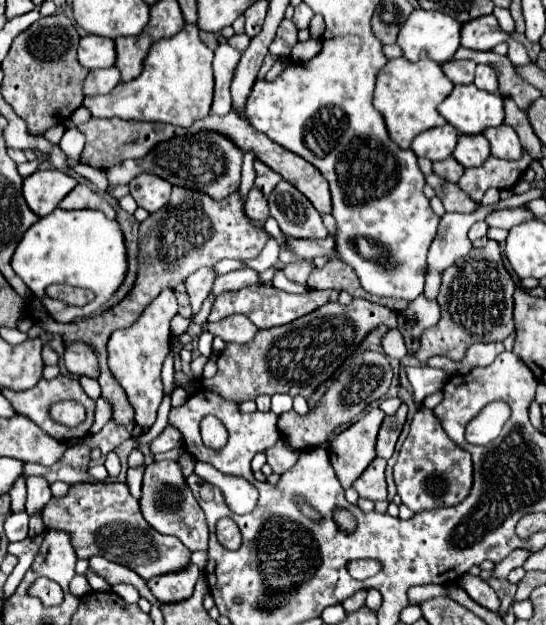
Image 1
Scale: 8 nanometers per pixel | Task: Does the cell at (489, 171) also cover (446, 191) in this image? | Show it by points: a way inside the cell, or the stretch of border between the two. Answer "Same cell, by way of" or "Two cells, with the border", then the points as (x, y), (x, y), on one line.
Two cells, with the border (458, 183), (458, 186), (461, 186), (477, 203), (480, 204)

